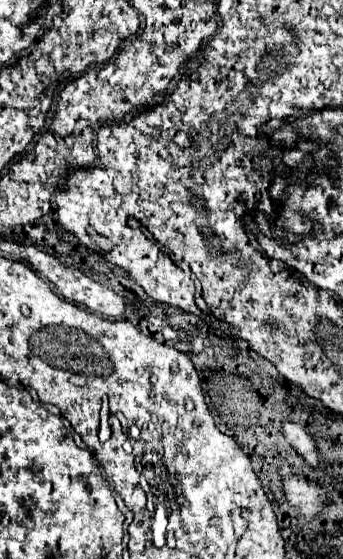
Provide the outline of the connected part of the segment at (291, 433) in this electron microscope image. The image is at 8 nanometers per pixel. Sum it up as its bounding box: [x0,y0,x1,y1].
[281,422,319,466]

